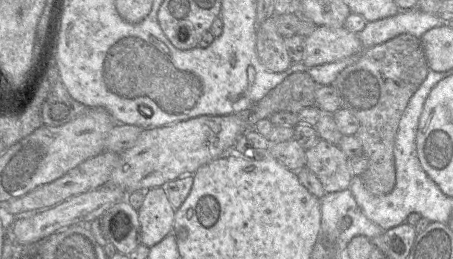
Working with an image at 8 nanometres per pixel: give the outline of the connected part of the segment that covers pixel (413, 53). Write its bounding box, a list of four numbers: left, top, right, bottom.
[331,34,429,195]

